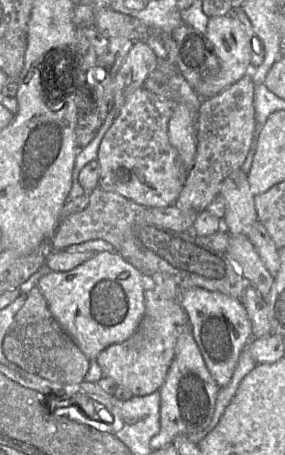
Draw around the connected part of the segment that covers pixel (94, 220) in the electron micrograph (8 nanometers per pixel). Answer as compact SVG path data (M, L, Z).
M96 187L82 211L62 218L50 240L50 247L63 250L72 244L102 239L113 245L125 261L144 277L154 273L169 275L180 289L199 287L242 299L247 281L229 256L199 241L192 231L178 232L155 222L151 209L117 193Z

